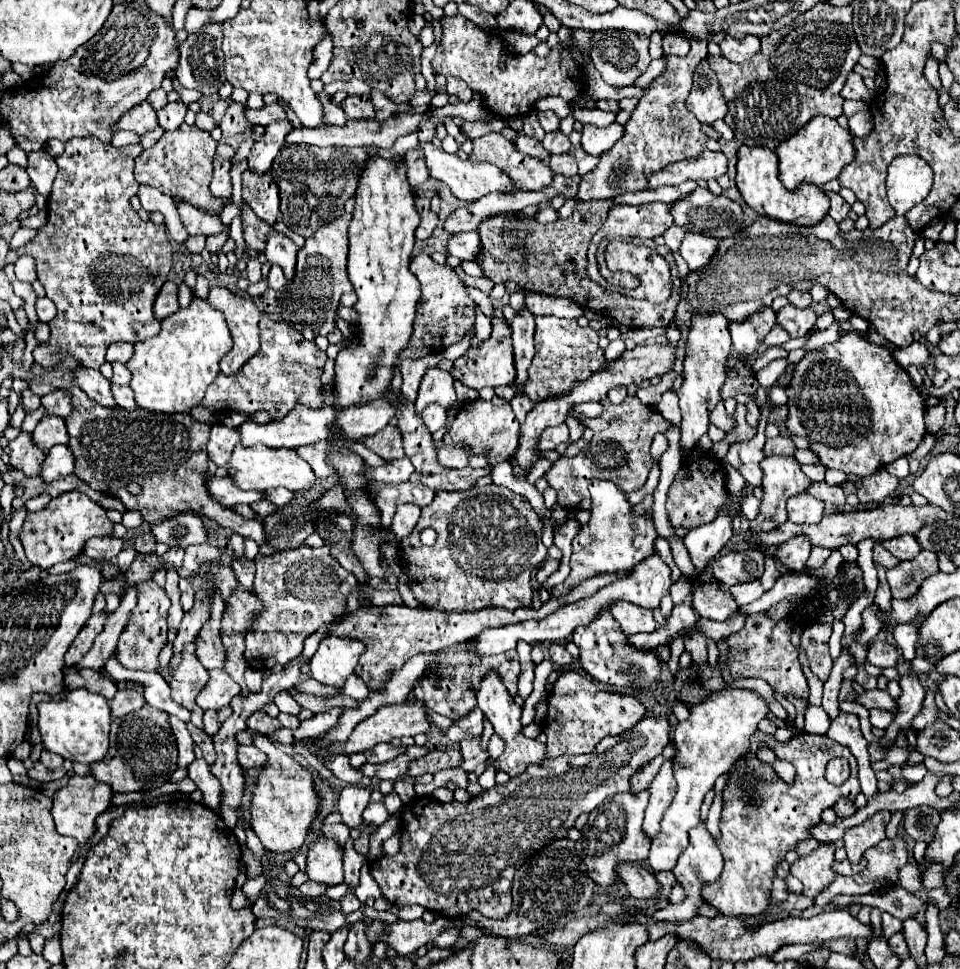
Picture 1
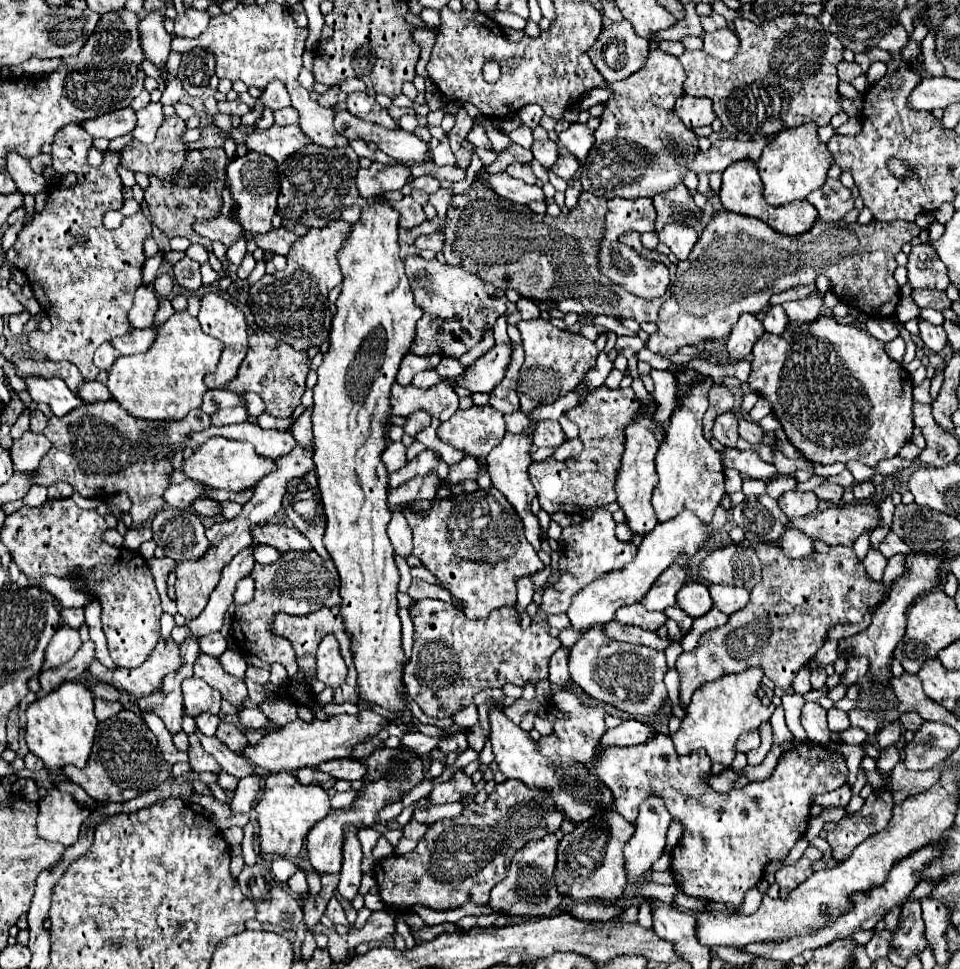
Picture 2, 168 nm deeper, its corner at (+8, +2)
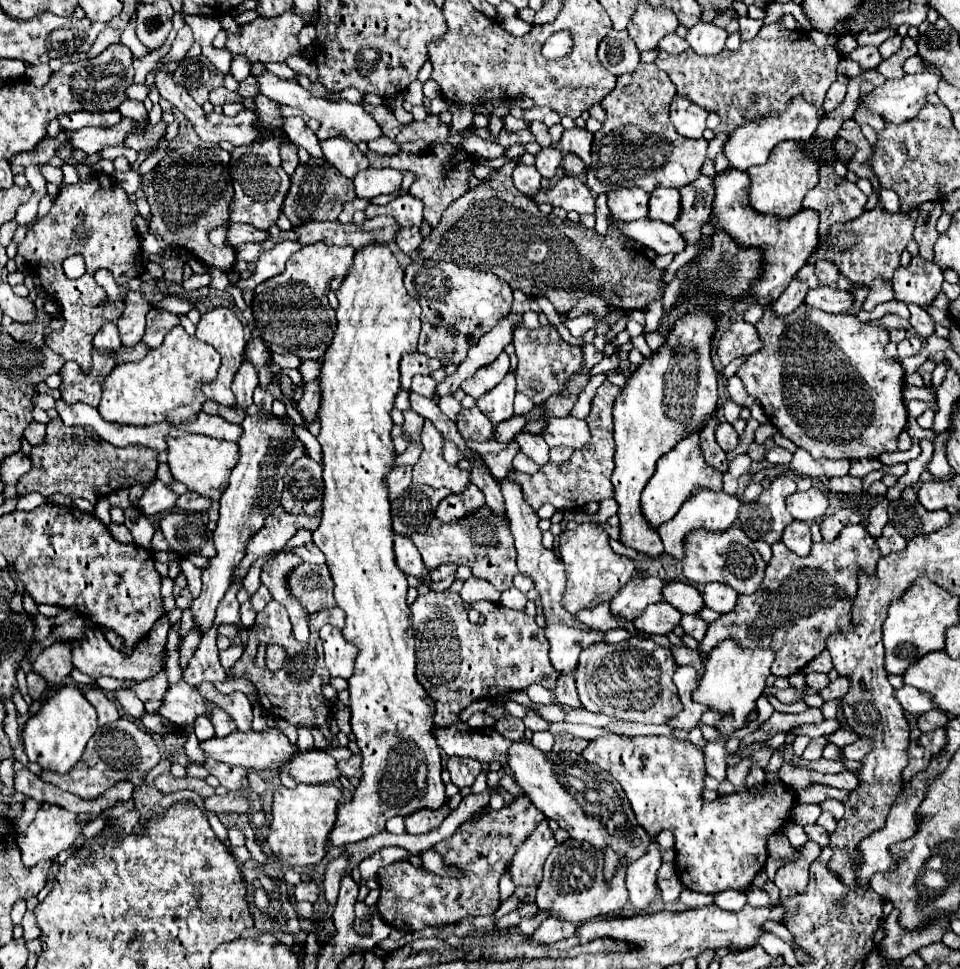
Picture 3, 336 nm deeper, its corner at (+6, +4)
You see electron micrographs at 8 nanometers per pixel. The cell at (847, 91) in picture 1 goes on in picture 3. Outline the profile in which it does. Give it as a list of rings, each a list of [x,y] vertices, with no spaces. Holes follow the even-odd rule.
[[[859,46],[859,48],[853,50],[851,54],[847,54],[845,58],[855,60],[863,70],[871,70],[871,68],[875,68],[875,66],[881,64],[881,54],[879,54],[879,50],[873,48],[873,46]]]

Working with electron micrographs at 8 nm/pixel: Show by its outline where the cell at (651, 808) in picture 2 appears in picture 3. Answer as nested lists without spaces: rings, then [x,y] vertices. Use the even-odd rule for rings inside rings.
[[[651,838],[645,856],[631,862],[627,868],[627,890],[629,902],[635,910],[647,910],[647,906],[657,898],[655,874],[661,866],[661,850],[657,838]]]

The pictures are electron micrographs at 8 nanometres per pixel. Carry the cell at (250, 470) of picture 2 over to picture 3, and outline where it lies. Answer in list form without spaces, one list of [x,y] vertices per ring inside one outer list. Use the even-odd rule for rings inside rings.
[[[187,434],[181,438],[169,438],[167,464],[177,482],[183,482],[189,490],[199,492],[201,496],[209,496],[211,500],[213,498],[217,500],[223,494],[223,488],[228,486],[238,451],[236,442],[215,440],[211,436],[199,436],[199,434]]]

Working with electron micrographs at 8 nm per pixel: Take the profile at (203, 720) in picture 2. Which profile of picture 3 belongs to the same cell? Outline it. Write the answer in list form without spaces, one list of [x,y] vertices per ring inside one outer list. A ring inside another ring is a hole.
[[[203,714],[203,716],[199,716],[199,720],[195,720],[193,730],[195,730],[195,734],[197,734],[197,738],[199,738],[201,742],[209,740],[211,736],[215,736],[215,728],[213,728],[213,724],[211,724],[209,716],[205,716],[205,714]]]

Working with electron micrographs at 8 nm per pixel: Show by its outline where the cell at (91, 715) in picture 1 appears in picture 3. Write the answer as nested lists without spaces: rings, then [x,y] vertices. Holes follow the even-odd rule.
[[[67,684],[49,696],[41,710],[31,716],[23,730],[23,746],[31,762],[39,762],[43,770],[57,770],[59,774],[69,772],[83,756],[85,744],[97,730],[97,712],[91,702],[83,696],[81,688]]]

